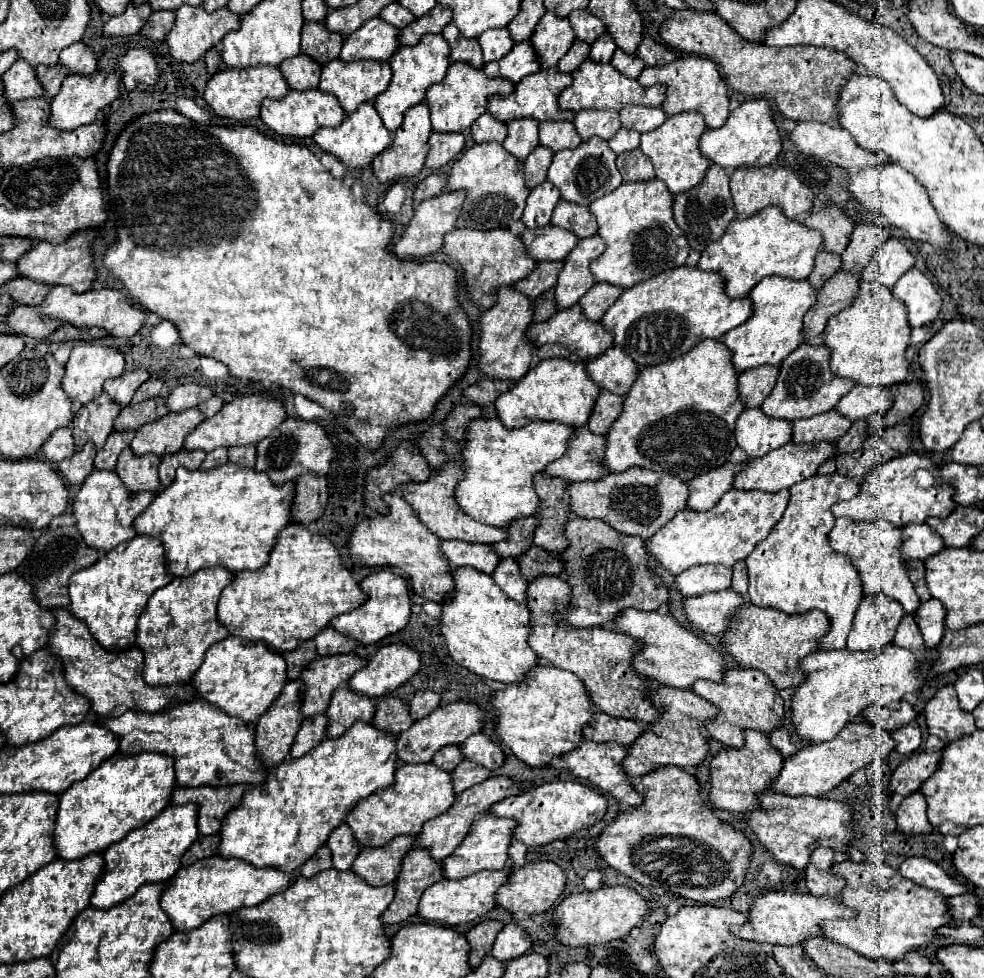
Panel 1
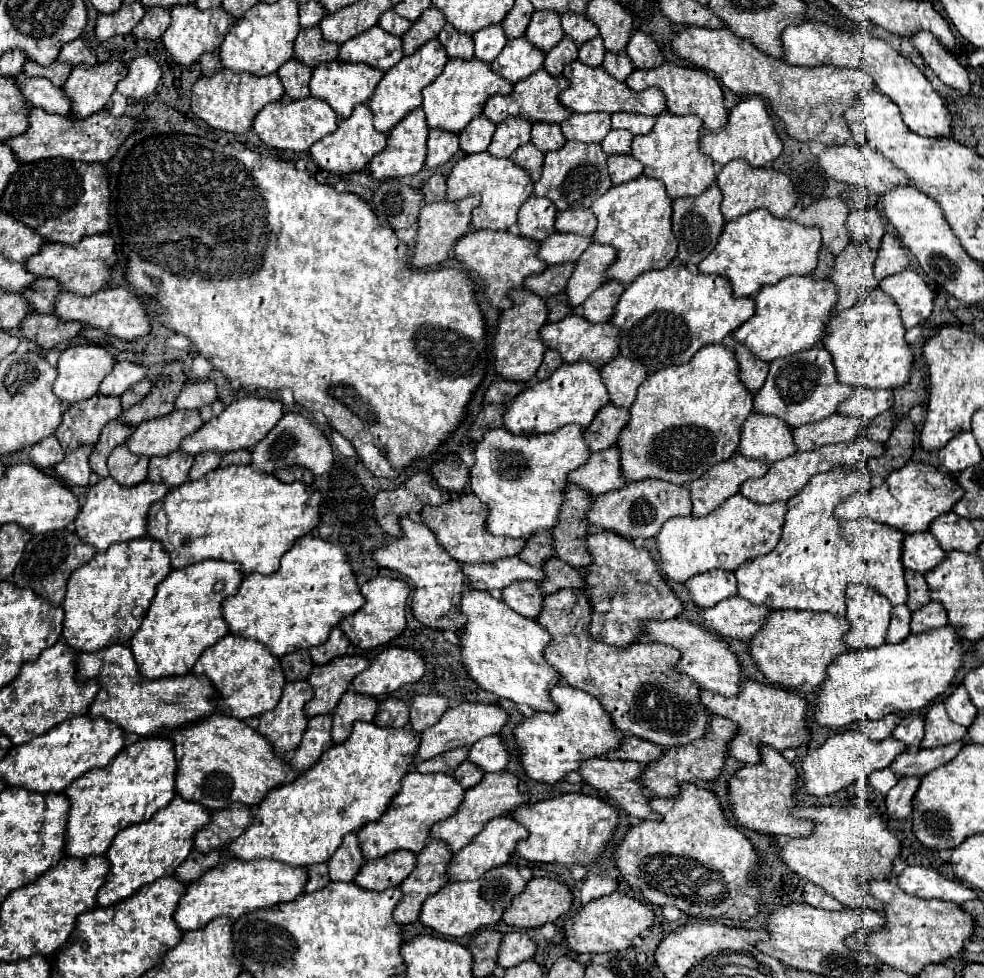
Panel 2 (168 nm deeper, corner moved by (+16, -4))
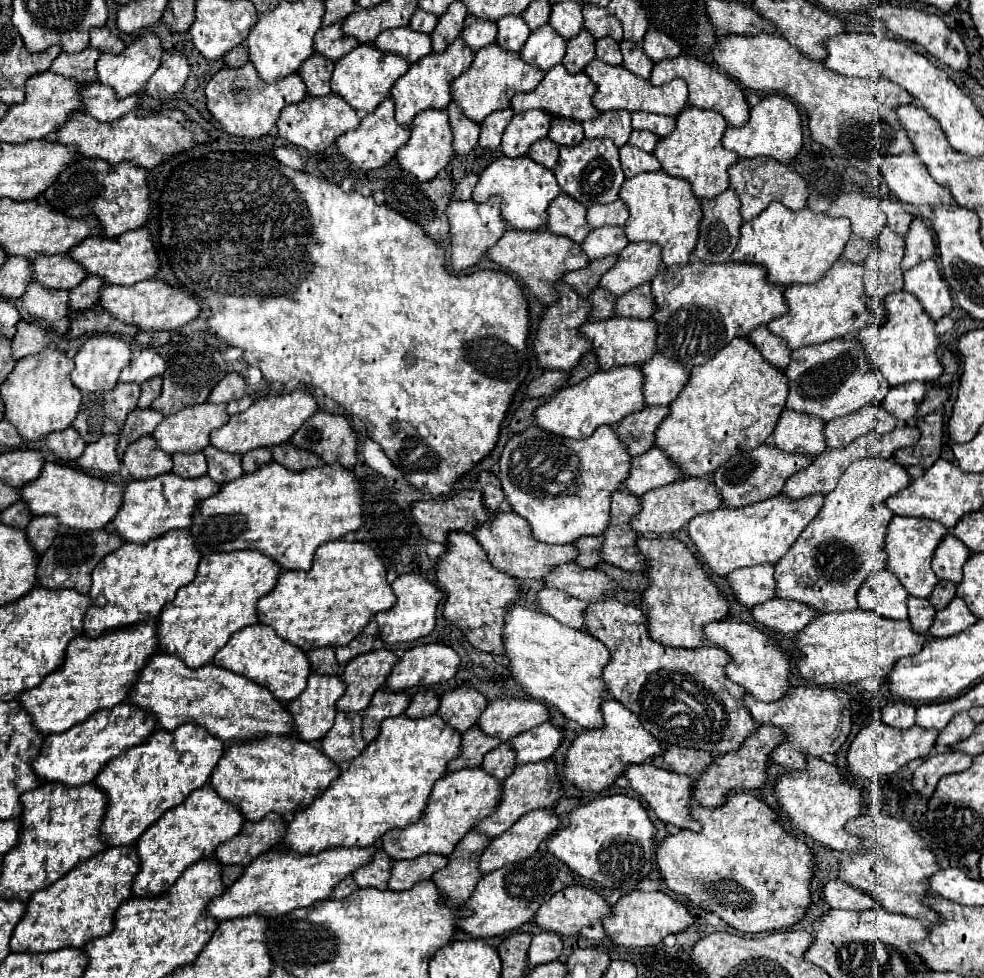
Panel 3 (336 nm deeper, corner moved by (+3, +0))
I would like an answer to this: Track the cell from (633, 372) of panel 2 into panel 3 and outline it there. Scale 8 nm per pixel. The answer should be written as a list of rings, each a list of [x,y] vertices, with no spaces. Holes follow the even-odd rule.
[[[657,355],[649,359],[643,367],[645,375],[645,403],[647,405],[669,405],[675,401],[677,393],[689,383],[689,371],[679,361]]]

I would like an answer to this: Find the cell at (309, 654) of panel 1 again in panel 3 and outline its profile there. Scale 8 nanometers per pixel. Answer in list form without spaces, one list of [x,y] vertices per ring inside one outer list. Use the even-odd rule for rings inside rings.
[[[321,647],[313,649],[307,653],[311,659],[311,673],[317,675],[335,675],[339,673],[339,663],[335,659],[335,649],[333,647]]]

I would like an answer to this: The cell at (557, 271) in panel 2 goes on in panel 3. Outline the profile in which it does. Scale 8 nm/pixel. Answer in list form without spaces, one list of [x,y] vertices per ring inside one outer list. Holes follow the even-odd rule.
[[[615,255],[597,259],[597,261],[593,261],[593,263],[591,263],[589,267],[585,267],[585,269],[567,273],[567,275],[565,275],[565,283],[569,283],[579,295],[587,297],[587,295],[599,285],[599,279],[601,279],[613,265],[615,265]]]

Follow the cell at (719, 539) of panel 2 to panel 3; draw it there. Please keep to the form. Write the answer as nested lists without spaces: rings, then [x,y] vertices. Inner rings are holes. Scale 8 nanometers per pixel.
[[[777,495],[773,499],[737,509],[721,507],[711,513],[701,513],[687,525],[687,533],[693,539],[707,569],[715,575],[729,575],[741,567],[777,563],[791,549],[809,521],[815,519],[821,505],[823,495],[809,495],[805,499]]]

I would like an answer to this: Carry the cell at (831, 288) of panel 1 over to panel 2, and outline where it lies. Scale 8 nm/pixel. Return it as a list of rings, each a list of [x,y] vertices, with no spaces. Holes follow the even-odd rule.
[[[848,245],[836,257],[832,273],[828,277],[828,281],[838,289],[838,303],[832,313],[848,309],[864,291],[872,291],[878,287],[878,281],[872,275],[874,259],[876,253],[860,245]]]

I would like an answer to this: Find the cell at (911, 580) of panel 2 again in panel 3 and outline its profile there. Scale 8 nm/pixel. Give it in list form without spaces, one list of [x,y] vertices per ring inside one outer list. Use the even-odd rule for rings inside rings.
[[[939,581],[939,583],[935,585],[929,601],[931,601],[931,605],[933,605],[937,611],[941,611],[941,609],[945,609],[945,607],[951,603],[953,597],[955,597],[955,585],[949,583],[949,581]]]

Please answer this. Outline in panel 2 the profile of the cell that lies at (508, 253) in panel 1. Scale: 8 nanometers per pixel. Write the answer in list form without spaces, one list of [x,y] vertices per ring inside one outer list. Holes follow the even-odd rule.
[[[470,231],[454,245],[454,257],[482,281],[482,293],[488,299],[488,303],[496,309],[508,309],[512,307],[512,301],[508,297],[508,291],[522,287],[522,281],[528,275],[542,273],[546,269],[546,263],[536,259],[538,243],[514,235],[510,231]]]

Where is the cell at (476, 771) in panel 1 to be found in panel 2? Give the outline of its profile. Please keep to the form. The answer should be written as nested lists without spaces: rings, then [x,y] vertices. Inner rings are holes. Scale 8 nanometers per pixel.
[[[464,761],[454,773],[452,773],[452,777],[456,777],[456,781],[464,787],[464,789],[470,789],[470,787],[474,787],[480,779],[482,779],[482,771],[474,765],[474,763],[470,763],[470,761]]]

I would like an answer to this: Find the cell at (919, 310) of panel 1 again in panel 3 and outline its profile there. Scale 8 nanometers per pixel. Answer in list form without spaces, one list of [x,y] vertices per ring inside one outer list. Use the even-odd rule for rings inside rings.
[[[935,259],[923,261],[909,271],[905,271],[905,291],[913,293],[925,311],[937,321],[953,309],[953,299],[947,281],[941,277]]]

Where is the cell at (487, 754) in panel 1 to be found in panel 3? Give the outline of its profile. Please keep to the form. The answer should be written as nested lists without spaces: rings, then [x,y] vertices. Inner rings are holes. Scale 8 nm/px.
[[[543,723],[531,731],[525,731],[517,737],[513,737],[509,743],[515,749],[517,763],[531,763],[531,761],[543,761],[549,759],[561,745],[563,731],[561,727],[553,723]]]

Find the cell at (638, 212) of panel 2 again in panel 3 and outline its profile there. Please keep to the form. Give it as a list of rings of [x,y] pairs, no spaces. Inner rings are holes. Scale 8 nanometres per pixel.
[[[645,171],[625,181],[619,197],[625,201],[631,213],[625,223],[625,233],[629,241],[649,241],[661,245],[663,263],[669,267],[689,263],[689,255],[697,245],[701,203],[693,195],[691,185],[685,179],[671,177],[663,171]]]

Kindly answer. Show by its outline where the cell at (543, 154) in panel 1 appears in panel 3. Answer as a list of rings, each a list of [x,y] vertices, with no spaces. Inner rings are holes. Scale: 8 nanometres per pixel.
[[[547,137],[537,141],[531,149],[529,149],[529,157],[537,163],[541,163],[547,169],[553,169],[559,161],[559,145],[555,145],[553,141],[549,141]]]

